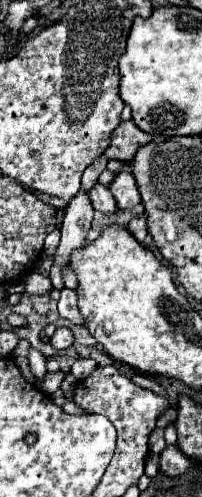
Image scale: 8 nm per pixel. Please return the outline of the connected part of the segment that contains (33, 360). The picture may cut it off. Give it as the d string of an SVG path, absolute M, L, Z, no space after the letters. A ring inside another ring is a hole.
M28 349L28 361L30 361L30 369L32 369L32 373L34 373L34 377L38 379L36 381L36 385L40 383L40 379L44 377L44 373L46 373L46 357L40 353L40 351L36 351L36 349Z

